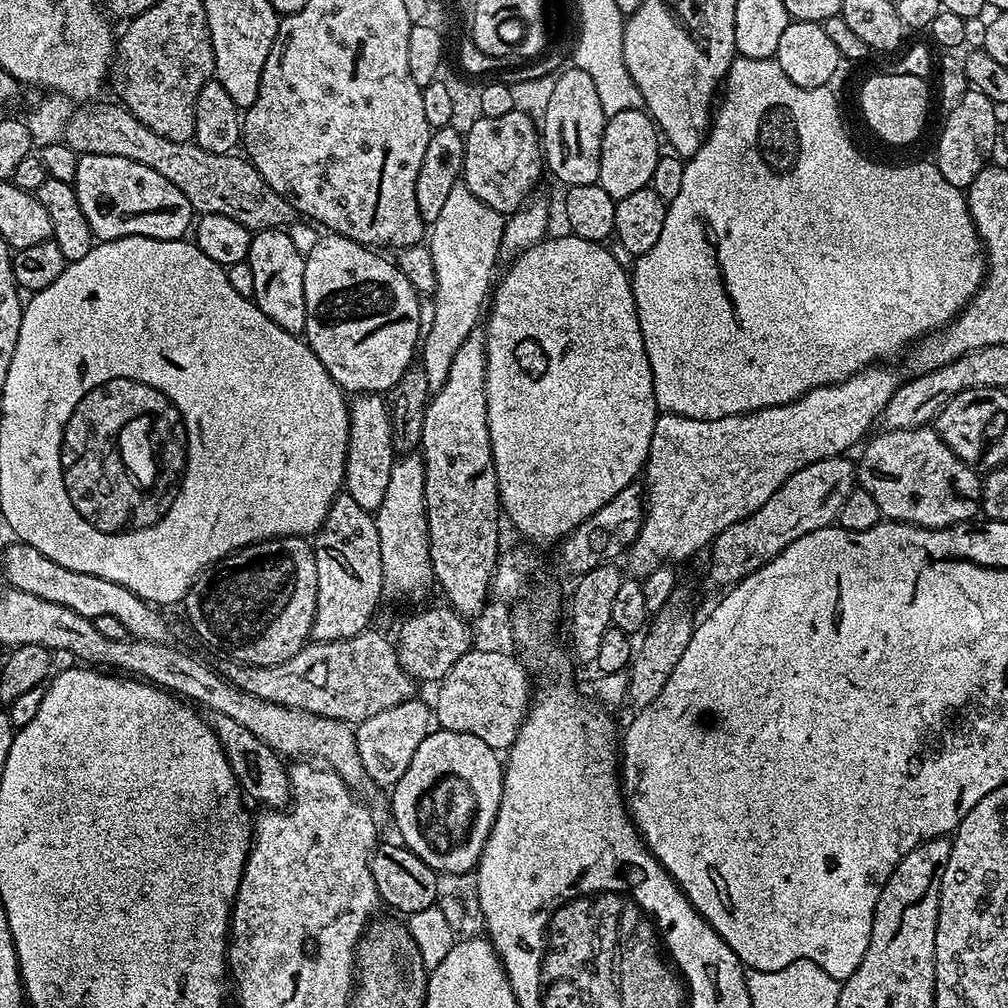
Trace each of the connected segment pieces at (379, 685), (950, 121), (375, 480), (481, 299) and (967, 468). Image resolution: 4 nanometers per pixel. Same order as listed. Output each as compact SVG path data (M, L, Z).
M365 630L345 640L309 643L286 662L274 666L254 666L225 658L215 662L214 668L246 694L355 726L414 696L414 681L400 665L397 645L393 641L391 644L382 633L372 631Z
M970 90L962 94L958 106L947 109L944 129L940 132L940 141L936 144L936 169L950 182L950 186L967 190L978 178L980 171L989 167L992 151L996 148L996 112L998 105L986 98L986 94Z
M356 394L348 406L350 438L344 463L344 488L362 510L377 512L386 498L386 486L390 483L390 470L394 463L392 446L392 420L388 416L385 397L380 394Z
M461 182L450 190L438 218L430 225L426 247L432 252L436 275L434 324L430 334L422 337L422 351L418 356L419 363L426 370L429 389L435 390L444 385L454 354L458 354L462 342L466 342L466 338L481 323L494 284L492 271L496 268L496 260L501 259L504 222L505 217L501 213L474 198L472 191Z
M925 426L893 432L886 430L882 434L874 440L869 439L863 445L864 453L856 464L856 479L859 487L866 494L870 494L874 502L878 502L881 517L902 524L917 524L920 528L949 528L955 524L975 521L977 519L975 516L981 515L981 473L950 450L946 442L936 433L935 427Z

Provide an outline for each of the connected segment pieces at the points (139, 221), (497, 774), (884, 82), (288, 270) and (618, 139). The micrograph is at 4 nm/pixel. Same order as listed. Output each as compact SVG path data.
M110 154L81 155L76 161L74 187L78 194L78 206L82 206L82 214L86 214L86 222L90 222L92 235L100 242L117 240L123 236L183 240L194 224L194 210L186 194L182 194L174 182L166 182L158 170L150 170L150 166L142 166L142 162L130 162L130 158L118 158Z
M434 730L428 735L426 742L418 746L414 758L410 758L406 774L402 774L402 778L391 785L392 816L396 819L403 847L422 858L422 862L426 862L426 866L433 868L437 874L468 874L479 864L502 798L504 764L501 757L499 760L496 756L499 756L497 749L486 746L486 742L482 742L482 738L474 738L474 734Z
M891 70L870 77L860 88L860 112L869 130L888 144L914 143L928 120L928 83L925 77L894 74Z
M266 228L257 231L250 242L246 268L252 271L251 299L270 318L278 322L282 330L303 333L306 326L306 294L304 293L305 253L287 236L287 231L279 228Z
M643 107L622 110L622 114L607 117L602 134L602 162L598 181L602 190L618 201L626 198L626 194L634 194L634 190L649 187L660 155L661 133Z

